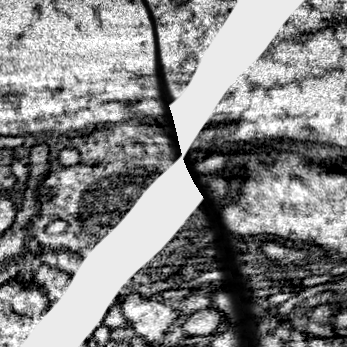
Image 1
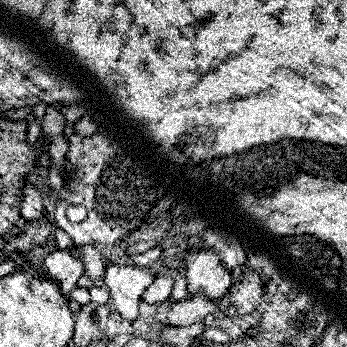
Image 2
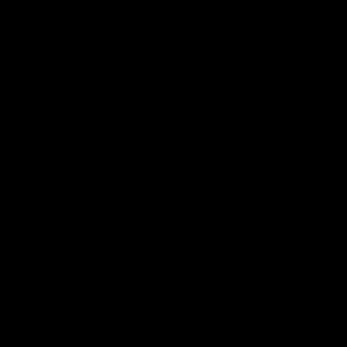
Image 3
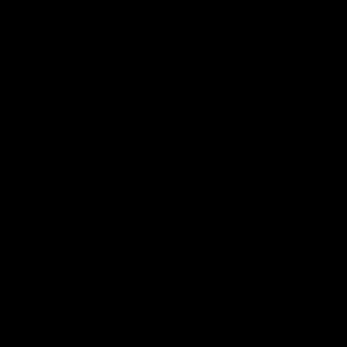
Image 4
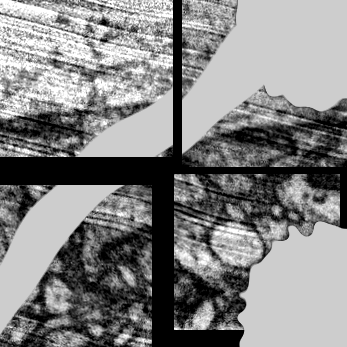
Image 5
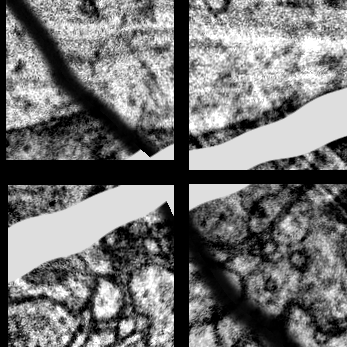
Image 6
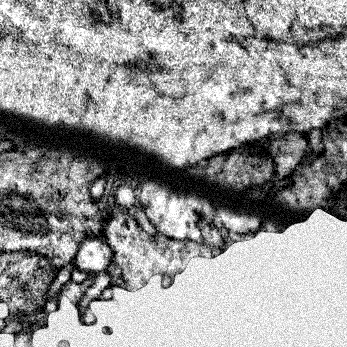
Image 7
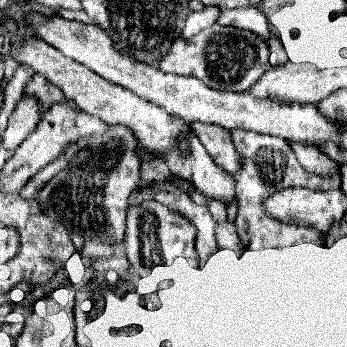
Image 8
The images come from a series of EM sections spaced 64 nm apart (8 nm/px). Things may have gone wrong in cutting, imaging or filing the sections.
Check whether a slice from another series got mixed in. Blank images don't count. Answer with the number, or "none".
8

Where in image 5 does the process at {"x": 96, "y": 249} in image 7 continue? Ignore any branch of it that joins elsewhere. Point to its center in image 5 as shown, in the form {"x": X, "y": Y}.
{"x": 59, "y": 298}

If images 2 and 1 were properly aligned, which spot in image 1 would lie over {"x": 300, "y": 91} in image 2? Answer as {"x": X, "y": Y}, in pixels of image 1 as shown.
{"x": 311, "y": 91}

